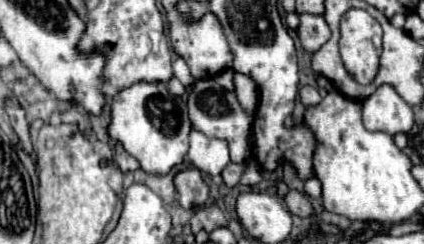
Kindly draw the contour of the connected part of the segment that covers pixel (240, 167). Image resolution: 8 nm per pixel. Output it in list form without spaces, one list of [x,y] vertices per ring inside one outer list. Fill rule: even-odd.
[[[229,162],[229,164],[225,166],[225,170],[221,172],[221,176],[223,176],[223,182],[225,182],[229,188],[233,188],[233,186],[239,182],[241,174],[245,172],[245,168],[247,168],[247,164],[245,164],[245,162],[241,162],[241,164]]]

